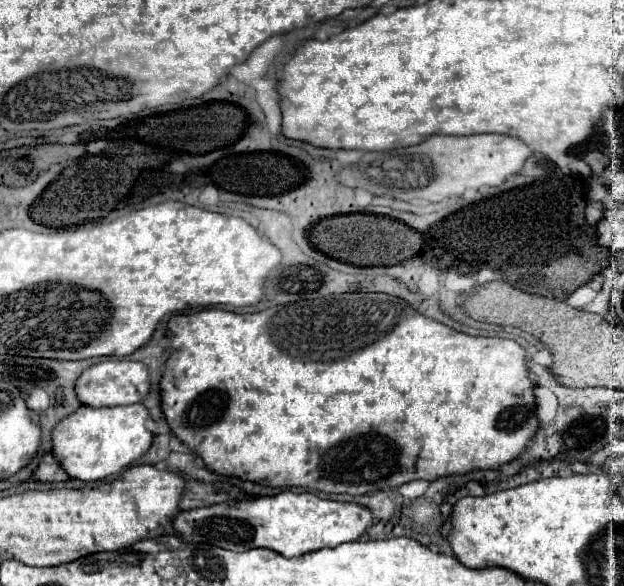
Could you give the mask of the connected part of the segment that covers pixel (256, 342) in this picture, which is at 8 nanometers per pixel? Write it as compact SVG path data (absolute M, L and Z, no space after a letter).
M349 292L349 294L337 294L337 296L327 296L327 298L319 298L319 300L299 300L287 306L273 306L267 308L263 312L255 312L255 314L235 314L235 312L227 312L227 310L219 310L219 308L207 308L207 310L199 310L195 314L175 314L169 318L169 340L171 340L171 356L167 358L167 370L161 378L161 404L163 404L163 414L167 418L167 424L171 428L171 432L185 442L189 448L193 448L203 460L205 464L217 472L217 474L225 474L225 476L239 476L243 480L253 480L265 486L275 486L275 488L307 488L307 490L317 490L317 492L327 492L327 494L351 494L351 496L359 496L359 494L369 494L369 492L377 492L377 490L385 490L389 488L399 488L407 482L413 480L437 480L443 476L453 476L453 474L465 474L471 468L477 470L493 470L499 468L503 464L509 464L513 460L517 460L525 448L529 446L529 442L533 440L533 436L539 430L539 420L537 420L537 404L535 404L535 382L531 380L531 372L527 366L527 350L517 344L515 340L503 340L503 338L485 338L485 336L469 336L463 332L457 332L425 314L419 314L413 306L409 306L405 300L397 298L397 296L389 296L389 294L381 294L381 292Z

